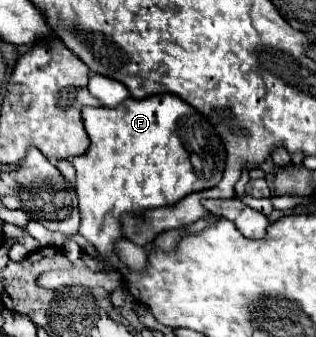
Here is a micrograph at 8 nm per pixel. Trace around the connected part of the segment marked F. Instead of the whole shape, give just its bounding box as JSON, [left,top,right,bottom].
[73,93,227,257]

